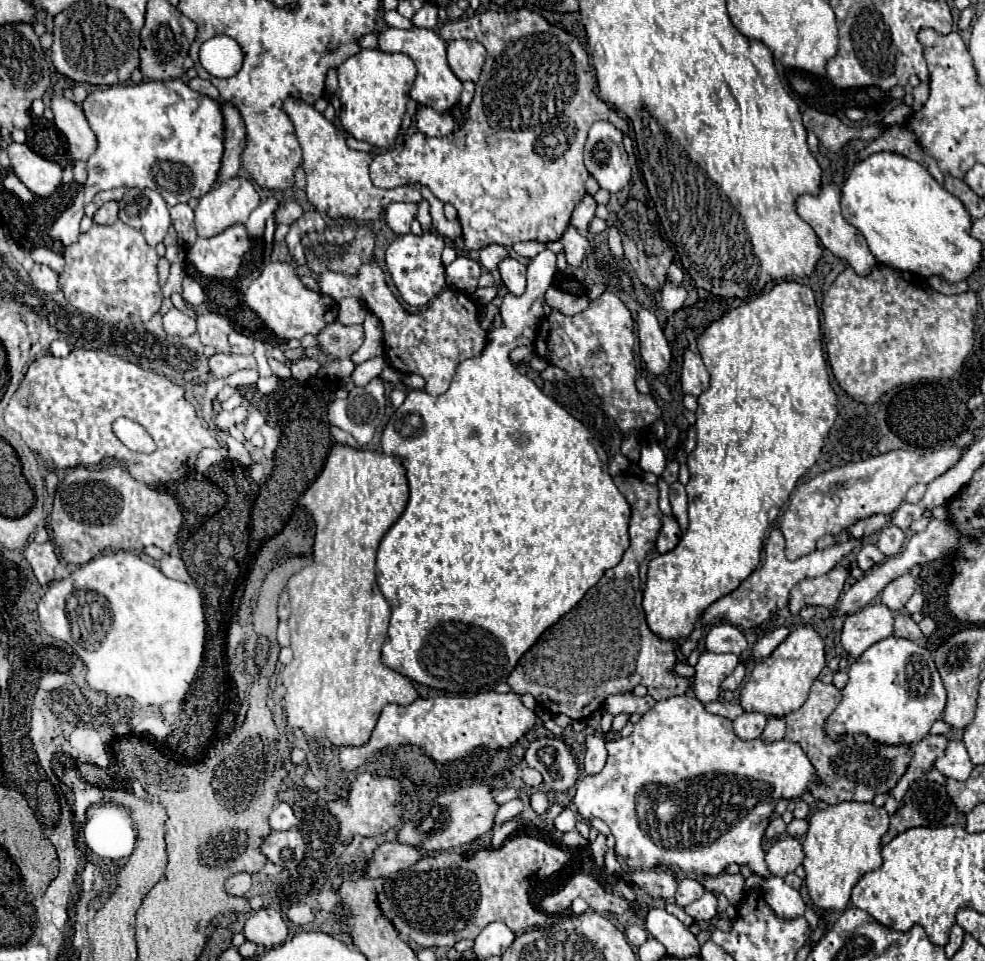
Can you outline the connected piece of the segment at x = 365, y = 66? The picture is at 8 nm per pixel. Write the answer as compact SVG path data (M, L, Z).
M361 50L345 60L339 70L338 97L341 100L341 124L357 140L379 148L389 148L401 128L409 90L415 80L415 64L405 54L387 54L383 50Z

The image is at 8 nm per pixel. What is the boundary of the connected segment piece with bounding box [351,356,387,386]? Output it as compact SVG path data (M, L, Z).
M379 356L377 360L367 360L363 364L357 364L351 378L353 378L353 384L355 386L365 386L369 384L373 378L377 378L385 366L385 356Z

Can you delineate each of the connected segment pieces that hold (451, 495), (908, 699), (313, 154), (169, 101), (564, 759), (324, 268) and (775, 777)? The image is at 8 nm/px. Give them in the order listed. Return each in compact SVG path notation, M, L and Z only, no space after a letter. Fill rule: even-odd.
M543 250L537 254L527 266L527 288L521 296L505 296L501 302L501 318L503 324L487 334L487 346L481 356L465 360L457 368L455 378L445 394L431 396L425 390L411 390L405 402L393 412L387 420L381 434L381 452L385 456L397 456L405 468L409 482L409 504L403 516L389 528L383 536L379 552L377 552L377 584L391 604L391 624L387 632L387 640L383 644L383 664L401 672L409 680L419 684L445 690L449 694L477 694L481 690L493 688L497 682L503 682L505 676L513 670L513 664L533 646L533 640L541 636L549 626L553 626L565 612L569 612L583 594L599 582L607 568L619 564L623 552L629 548L629 504L623 494L613 484L609 476L608 463L604 464L597 452L597 445L591 438L589 430L573 418L565 408L561 408L553 398L545 396L533 380L521 374L509 358L509 352L517 346L533 346L537 326L545 316L545 290L551 286L555 276L555 254L551 250Z
M889 636L881 642L869 646L849 668L849 682L841 690L843 698L833 714L825 722L825 734L839 742L843 734L867 734L871 740L887 746L913 744L923 740L929 734L929 728L935 720L941 718L945 710L945 686L933 662L933 656L927 648L917 646L911 640Z
M289 98L285 100L285 112L289 114L301 150L303 150L303 170L307 176L307 198L309 202L329 218L353 218L353 220L375 220L381 214L381 204L391 202L421 202L421 192L411 186L401 186L393 190L381 190L371 184L369 164L373 156L369 152L351 150L345 144L345 132L335 128L329 120L323 118L313 106L303 100Z
M181 79L143 80L139 84L117 84L103 86L91 92L83 102L83 114L97 136L97 150L87 160L89 178L83 190L53 224L51 236L61 240L63 246L71 246L79 236L79 222L83 216L83 208L93 200L93 196L101 190L111 188L151 188L159 192L169 206L177 202L189 202L191 198L205 196L217 184L217 172L221 168L221 152L223 152L223 114L221 106L191 90Z
M541 738L531 742L525 762L539 770L543 782L557 794L571 790L581 776L581 766L575 762L569 744L563 738Z
M331 226L325 232L313 232L303 236L303 248L305 248L305 258L307 258L307 268L311 274L323 274L323 272L339 272L339 274L349 274L357 276L361 264L369 262L373 256L373 232L365 226L349 228L349 226Z
M673 696L657 702L637 724L631 736L603 734L609 760L599 774L583 776L577 784L573 804L585 820L601 818L615 836L615 854L621 856L631 870L665 868L683 874L721 874L731 862L747 864L753 874L761 876L765 884L773 882L773 892L763 892L767 906L781 920L803 916L805 902L799 890L787 886L783 878L769 872L763 852L763 832L781 798L801 798L813 782L819 780L813 764L799 744L773 742L765 744L761 738L741 740L735 736L729 720L709 714L703 704L691 696Z

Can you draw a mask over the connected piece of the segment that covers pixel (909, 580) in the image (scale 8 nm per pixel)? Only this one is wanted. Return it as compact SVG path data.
M903 574L897 580L893 580L883 592L881 592L881 602L891 608L893 612L901 612L915 592L915 578L911 574Z

